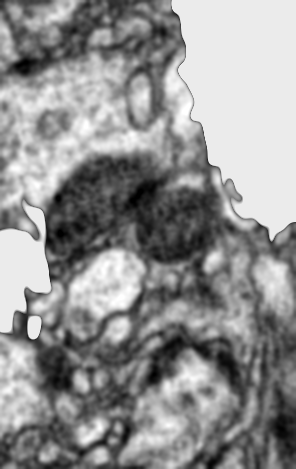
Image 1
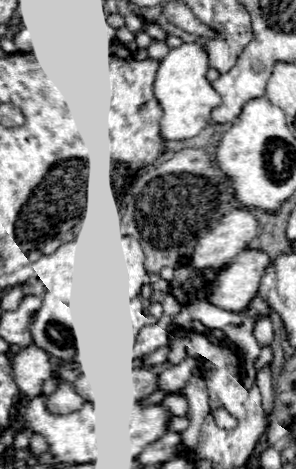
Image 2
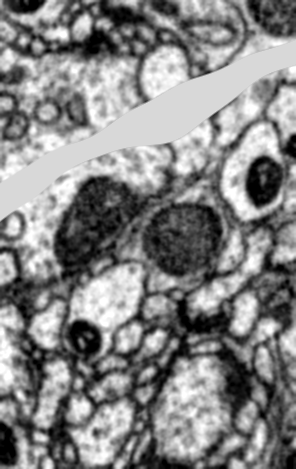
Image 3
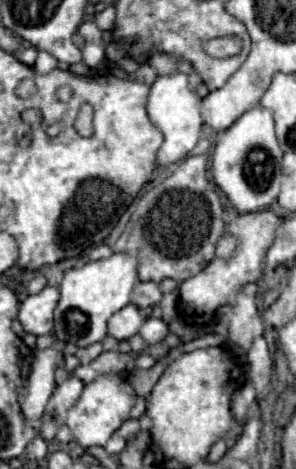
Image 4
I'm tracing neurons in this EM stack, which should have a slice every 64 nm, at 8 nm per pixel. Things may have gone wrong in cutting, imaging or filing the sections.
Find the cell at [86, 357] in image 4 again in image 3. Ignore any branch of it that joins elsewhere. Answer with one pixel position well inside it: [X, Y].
[112, 363]

